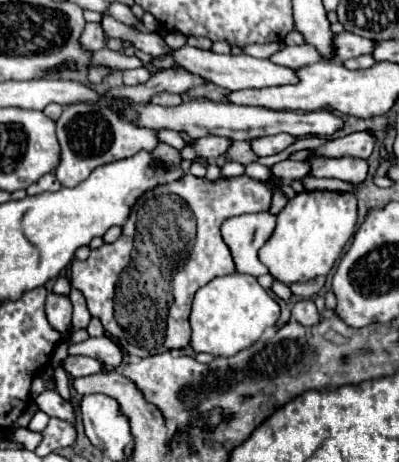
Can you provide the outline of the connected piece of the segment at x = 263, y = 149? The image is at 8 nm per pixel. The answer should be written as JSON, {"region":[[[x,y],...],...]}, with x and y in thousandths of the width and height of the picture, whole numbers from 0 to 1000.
{"region":[[[699,288],[699,292],[684,292],[684,297],[654,297],[654,305],[634,305],[634,327],[649,335],[649,340],[669,340],[669,335],[689,335],[689,331],[704,331],[709,323],[719,323],[724,314],[734,314],[744,301],[734,292],[719,292],[719,288]]]}

